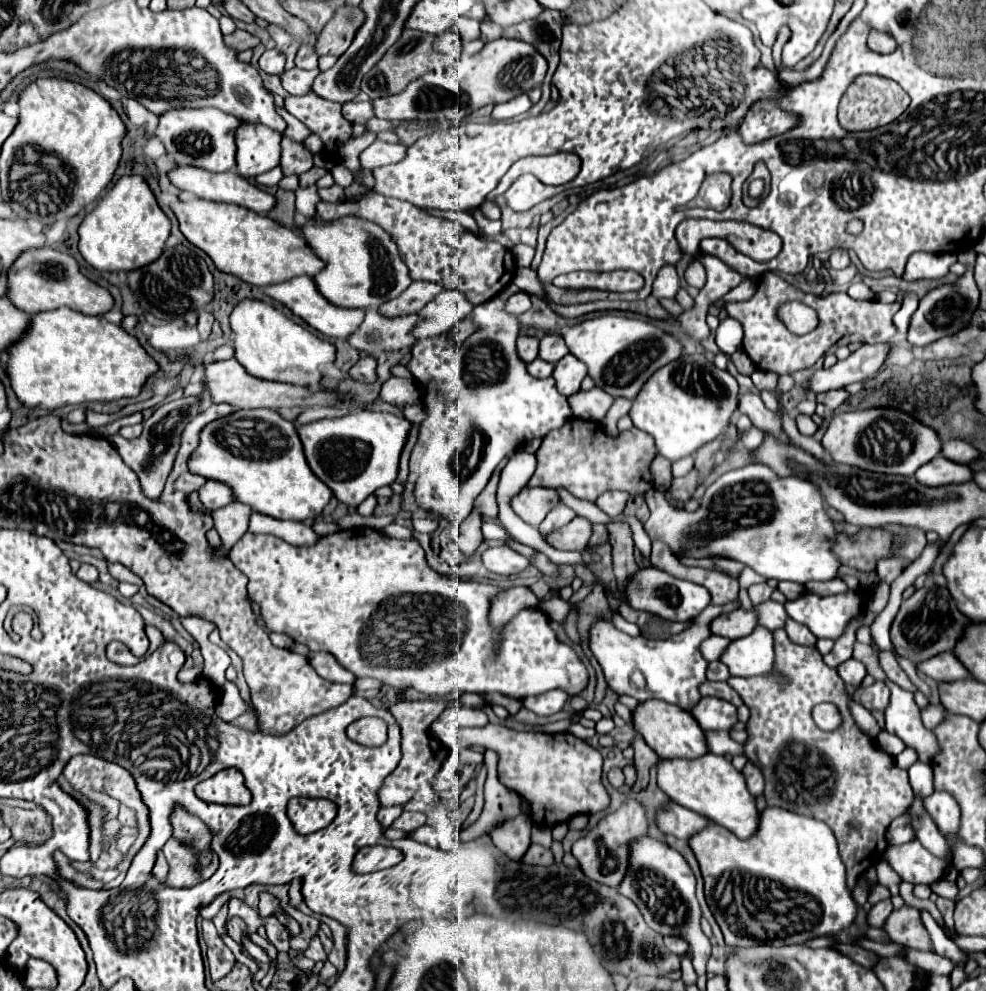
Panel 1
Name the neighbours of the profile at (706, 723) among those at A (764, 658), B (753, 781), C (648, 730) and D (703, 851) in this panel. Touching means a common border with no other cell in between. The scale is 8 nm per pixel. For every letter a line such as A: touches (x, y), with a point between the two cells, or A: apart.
A: apart
B: apart
C: touches (697, 722)
D: apart

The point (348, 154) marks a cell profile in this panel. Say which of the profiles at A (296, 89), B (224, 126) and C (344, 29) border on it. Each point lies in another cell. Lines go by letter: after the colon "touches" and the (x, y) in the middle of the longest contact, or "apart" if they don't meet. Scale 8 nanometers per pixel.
A: apart
B: apart
C: apart

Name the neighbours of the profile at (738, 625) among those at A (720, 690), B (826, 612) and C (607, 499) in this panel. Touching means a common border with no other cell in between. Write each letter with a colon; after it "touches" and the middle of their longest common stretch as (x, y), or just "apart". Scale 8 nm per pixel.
A: apart
B: apart
C: apart

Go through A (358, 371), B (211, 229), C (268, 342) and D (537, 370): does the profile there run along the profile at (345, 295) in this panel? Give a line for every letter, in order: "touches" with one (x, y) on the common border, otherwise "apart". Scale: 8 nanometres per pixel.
A: apart
B: touches (314, 251)
C: apart
D: apart

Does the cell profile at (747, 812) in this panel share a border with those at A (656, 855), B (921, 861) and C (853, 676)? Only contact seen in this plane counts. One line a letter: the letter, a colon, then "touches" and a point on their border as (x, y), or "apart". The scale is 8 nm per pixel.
A: apart
B: apart
C: apart

